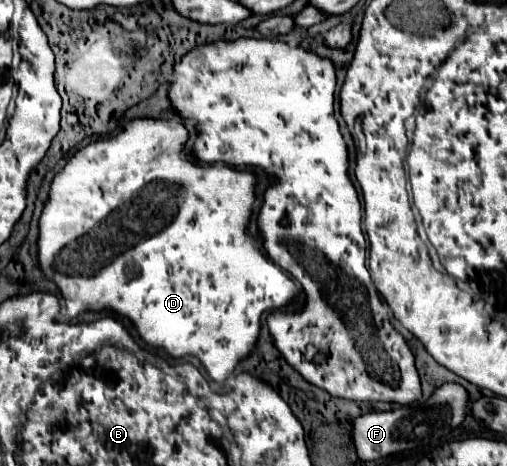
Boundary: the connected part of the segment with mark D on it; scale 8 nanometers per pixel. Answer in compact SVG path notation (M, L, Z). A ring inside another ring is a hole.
M134 119L128 127L122 129L116 137L102 139L96 143L90 143L88 147L80 149L68 163L66 167L54 177L52 187L50 187L50 201L42 211L40 217L40 239L38 239L38 261L48 279L52 279L58 285L61 311L60 322L72 323L78 317L79 307L94 307L94 309L112 309L124 317L130 317L140 333L140 337L152 345L160 347L172 357L196 357L204 363L208 369L208 377L212 383L222 385L224 379L230 375L234 365L246 357L260 331L260 315L264 311L274 311L282 305L286 305L294 293L294 281L284 275L284 271L274 265L262 249L256 249L254 237L248 233L248 219L252 213L254 205L254 187L256 187L256 177L250 171L236 171L226 165L198 165L188 161L182 155L182 147L188 139L188 133L182 123L176 121L164 121L164 119ZM122 253L130 253L126 265L122 267Z

